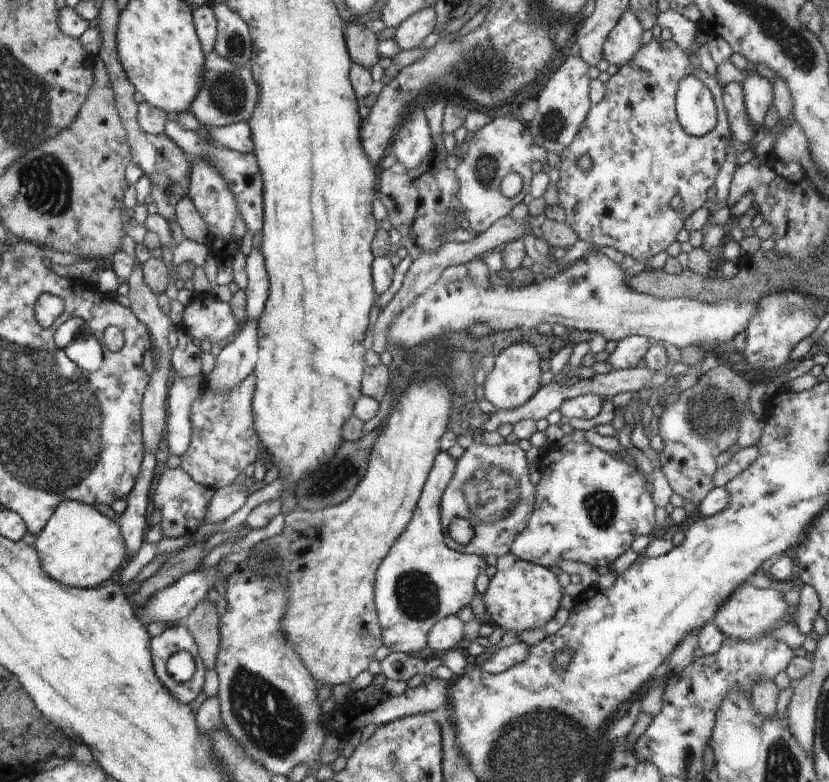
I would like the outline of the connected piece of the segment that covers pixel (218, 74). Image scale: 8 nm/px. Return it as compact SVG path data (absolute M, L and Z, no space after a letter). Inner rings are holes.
M214 51L206 55L205 60L205 70L202 74L204 84L198 90L194 104L190 106L190 113L204 126L230 126L250 120L252 110L258 102L258 86L250 69L234 66Z

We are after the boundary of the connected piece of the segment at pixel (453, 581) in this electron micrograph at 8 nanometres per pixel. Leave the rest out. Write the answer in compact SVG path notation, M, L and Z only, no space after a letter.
M447 451L438 452L410 522L400 537L396 538L396 542L392 544L390 552L384 556L384 560L378 568L374 582L374 603L380 630L382 630L383 646L390 647L391 653L400 652L409 655L426 648L426 640L428 640L426 634L430 632L430 628L438 620L456 615L458 610L469 606L475 595L476 578L485 573L487 562L484 557L466 555L454 551L444 544L444 534L440 524L440 504L452 476L454 476L456 461Z

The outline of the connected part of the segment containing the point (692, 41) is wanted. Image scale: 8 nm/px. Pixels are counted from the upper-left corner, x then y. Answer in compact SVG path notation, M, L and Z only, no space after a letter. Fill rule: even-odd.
M668 8L666 11L657 10L656 17L656 24L662 29L670 30L671 40L678 42L682 50L690 53L697 52L699 49L696 48L697 26L694 23L689 22L672 8Z

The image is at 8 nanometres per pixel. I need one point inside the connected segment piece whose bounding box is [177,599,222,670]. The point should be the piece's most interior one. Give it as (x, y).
(203, 622)

